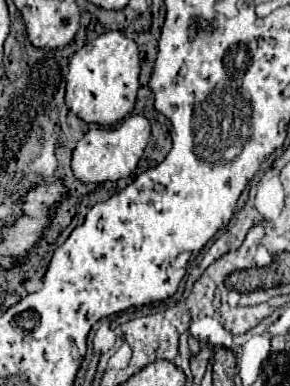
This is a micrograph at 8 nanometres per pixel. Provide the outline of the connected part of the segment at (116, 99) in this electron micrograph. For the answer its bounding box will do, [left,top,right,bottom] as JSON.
[66,31,140,127]

